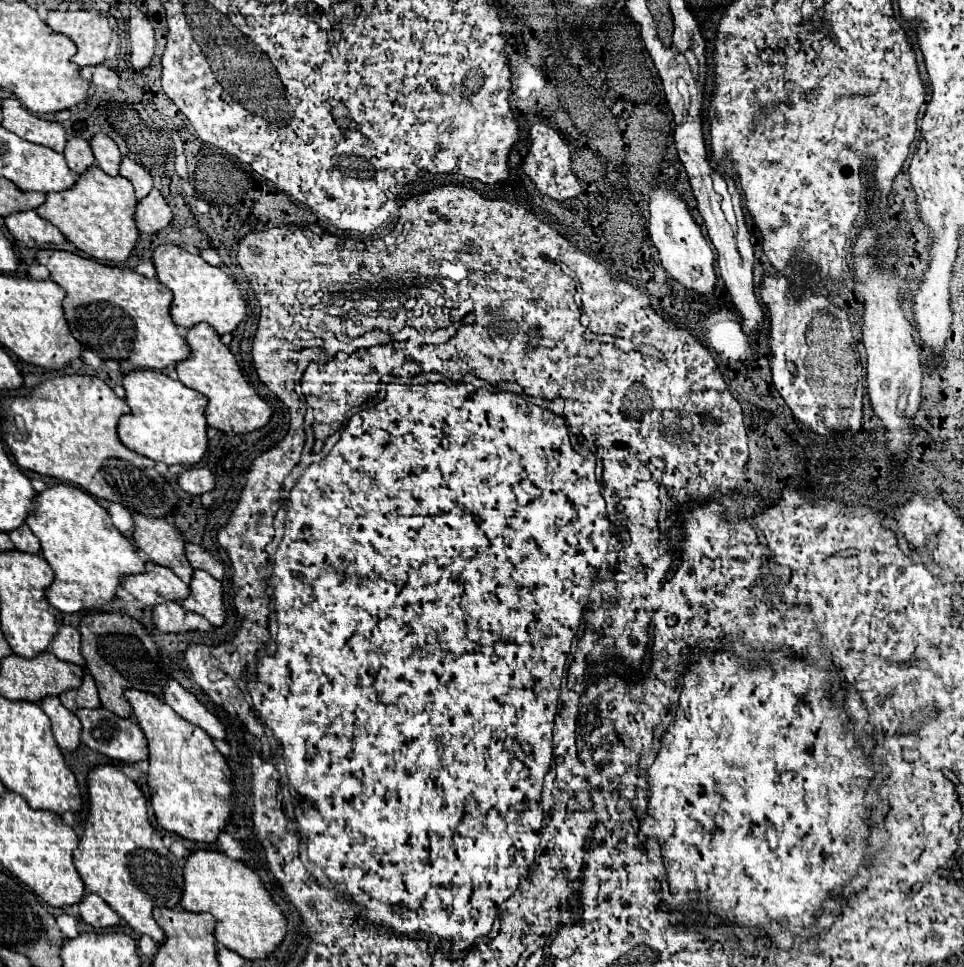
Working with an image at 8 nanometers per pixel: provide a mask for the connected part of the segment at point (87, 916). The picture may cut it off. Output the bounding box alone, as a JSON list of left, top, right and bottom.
[79,890,119,928]

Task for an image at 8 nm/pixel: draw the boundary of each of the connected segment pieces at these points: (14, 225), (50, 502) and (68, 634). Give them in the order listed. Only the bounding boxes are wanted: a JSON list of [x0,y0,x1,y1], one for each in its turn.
[[5,210,65,248],[25,484,145,612],[49,626,83,666]]

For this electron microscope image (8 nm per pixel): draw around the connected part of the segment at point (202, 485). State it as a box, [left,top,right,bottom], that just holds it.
[177,468,215,494]

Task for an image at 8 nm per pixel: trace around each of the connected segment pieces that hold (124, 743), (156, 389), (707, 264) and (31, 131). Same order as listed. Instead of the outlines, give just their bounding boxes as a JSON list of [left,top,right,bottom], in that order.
[[75,706,147,762],[117,370,207,466],[649,184,717,294],[1,98,67,152]]

